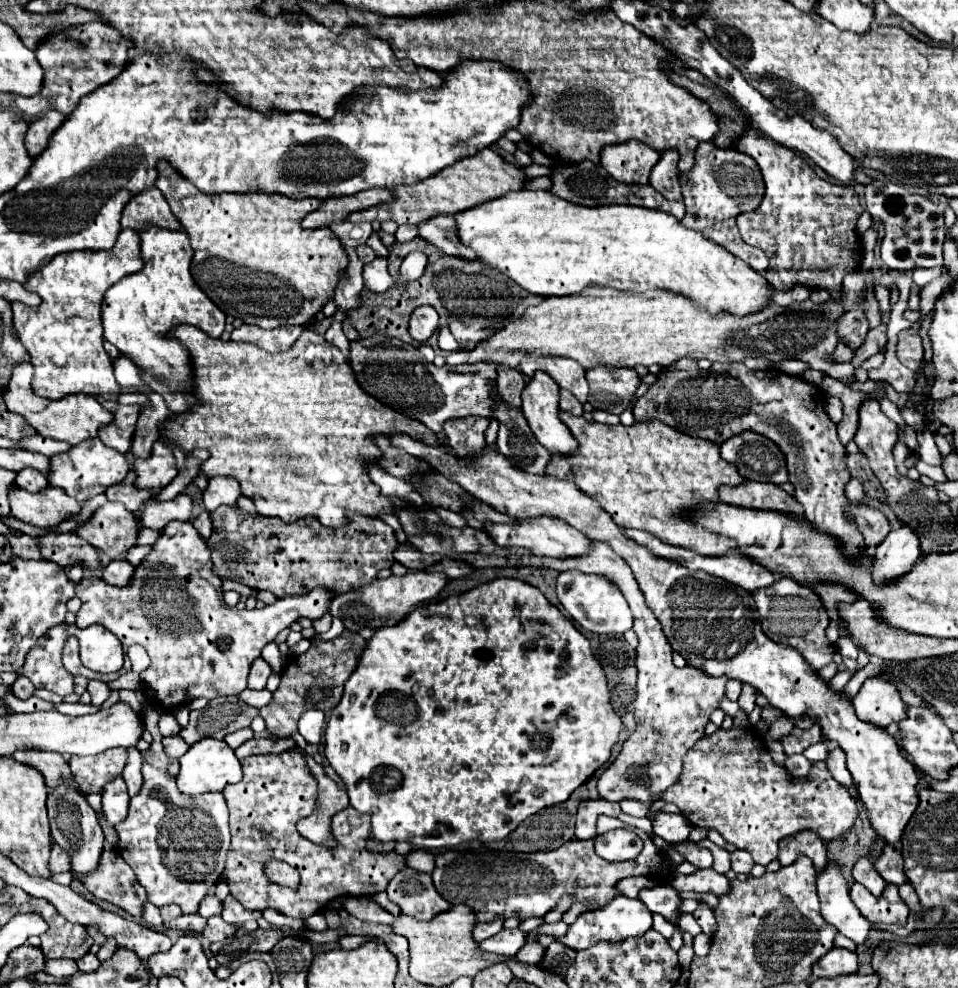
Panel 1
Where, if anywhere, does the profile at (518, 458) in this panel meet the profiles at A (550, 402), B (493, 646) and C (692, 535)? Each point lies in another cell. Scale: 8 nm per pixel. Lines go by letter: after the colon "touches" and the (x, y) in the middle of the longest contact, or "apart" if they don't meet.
A: touches (534, 434)
B: apart
C: touches (547, 464)

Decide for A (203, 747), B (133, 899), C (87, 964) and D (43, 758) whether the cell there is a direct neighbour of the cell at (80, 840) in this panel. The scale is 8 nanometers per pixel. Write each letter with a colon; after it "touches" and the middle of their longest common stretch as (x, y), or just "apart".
A: apart
B: touches (89, 872)
C: apart
D: touches (65, 782)

